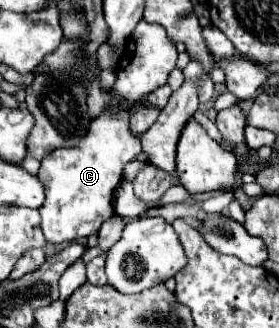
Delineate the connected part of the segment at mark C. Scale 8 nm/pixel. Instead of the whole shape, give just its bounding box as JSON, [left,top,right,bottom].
[38,108,140,248]

